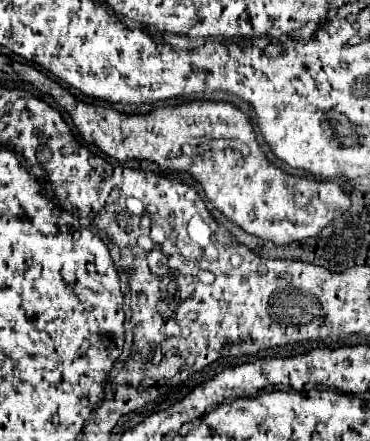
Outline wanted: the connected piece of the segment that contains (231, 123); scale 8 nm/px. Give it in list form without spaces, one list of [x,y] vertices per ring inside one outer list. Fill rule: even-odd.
[[[19,64],[17,70],[19,76],[23,76],[23,82],[53,96],[53,100],[69,112],[85,142],[95,142],[117,162],[151,160],[161,168],[191,174],[201,184],[213,208],[257,238],[279,246],[313,238],[351,204],[337,182],[313,180],[299,184],[295,176],[275,168],[257,144],[249,118],[227,102],[193,100],[173,107],[156,108],[145,114],[128,114],[113,108],[101,110],[93,104],[87,106],[79,102],[73,94],[33,66]],[[221,138],[237,142],[213,142]],[[297,196],[305,196],[307,204],[299,206]]]

